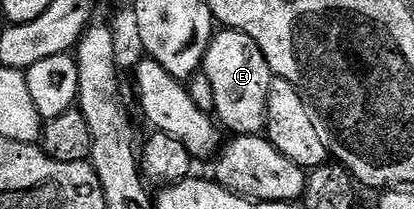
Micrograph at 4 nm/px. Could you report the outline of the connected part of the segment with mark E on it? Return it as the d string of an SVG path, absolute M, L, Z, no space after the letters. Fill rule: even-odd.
M227 28L213 33L202 73L210 76L210 84L214 84L214 114L225 131L233 130L231 133L236 136L256 136L265 129L268 89L274 75L266 64L266 56L262 56L262 48L250 36Z

